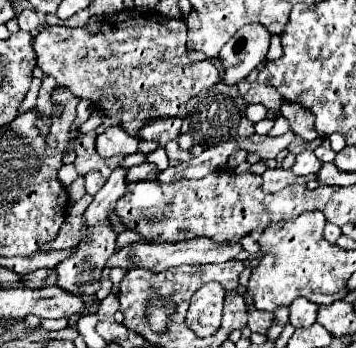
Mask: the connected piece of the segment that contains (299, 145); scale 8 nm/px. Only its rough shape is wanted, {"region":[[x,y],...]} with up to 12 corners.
{"region":[[297,137],[289,143],[287,150],[293,155],[306,149],[315,149],[323,143],[321,137],[315,141],[305,141]]}

